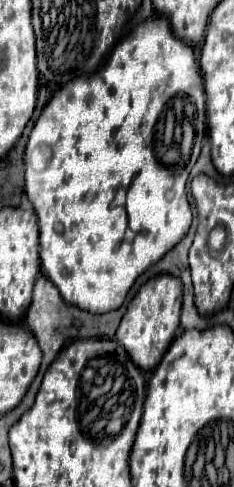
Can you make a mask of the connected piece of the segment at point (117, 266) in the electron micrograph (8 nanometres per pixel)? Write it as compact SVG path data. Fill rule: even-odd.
M162 16L148 18L146 22L138 24L120 44L114 46L112 54L108 54L104 66L98 72L68 82L52 96L52 100L40 114L36 126L32 128L32 134L26 146L26 154L24 154L26 186L24 190L38 216L42 270L46 278L52 284L56 284L64 302L80 310L88 310L92 314L106 314L110 310L118 310L124 304L126 294L136 282L136 278L144 270L148 270L152 264L156 264L166 252L170 252L188 234L192 216L190 216L190 206L186 198L186 180L200 154L204 134L206 134L204 84L202 84L202 76L198 74L196 56L188 44L174 38L170 30L170 22ZM174 96L188 96L192 100L192 106L196 112L192 150L188 158L182 158L182 164L170 166L170 174L174 174L172 178L174 188L170 186L168 228L136 234L136 238L130 244L132 246L130 254L126 254L126 250L118 250L120 244L116 244L116 238L114 238L114 230L116 230L114 212L116 210L110 210L110 202L114 200L118 188L128 188L132 184L132 178L150 158L148 148L152 150L154 146L156 124L168 100L172 100Z

